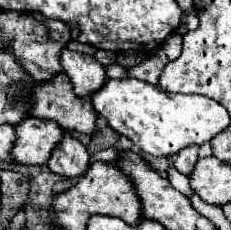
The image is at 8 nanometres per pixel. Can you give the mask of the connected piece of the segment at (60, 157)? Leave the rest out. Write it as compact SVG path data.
M67 133L65 139L53 149L47 167L61 177L81 177L89 169L89 153L79 141L75 141Z

